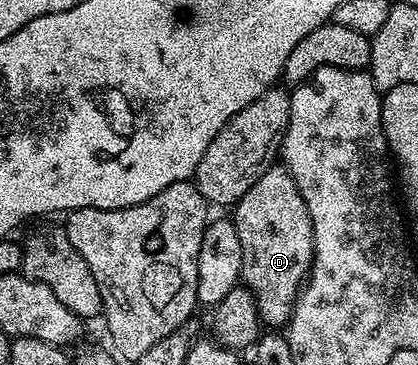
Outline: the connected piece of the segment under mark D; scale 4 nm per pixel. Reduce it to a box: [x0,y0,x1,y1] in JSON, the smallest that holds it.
[234,166,312,330]

